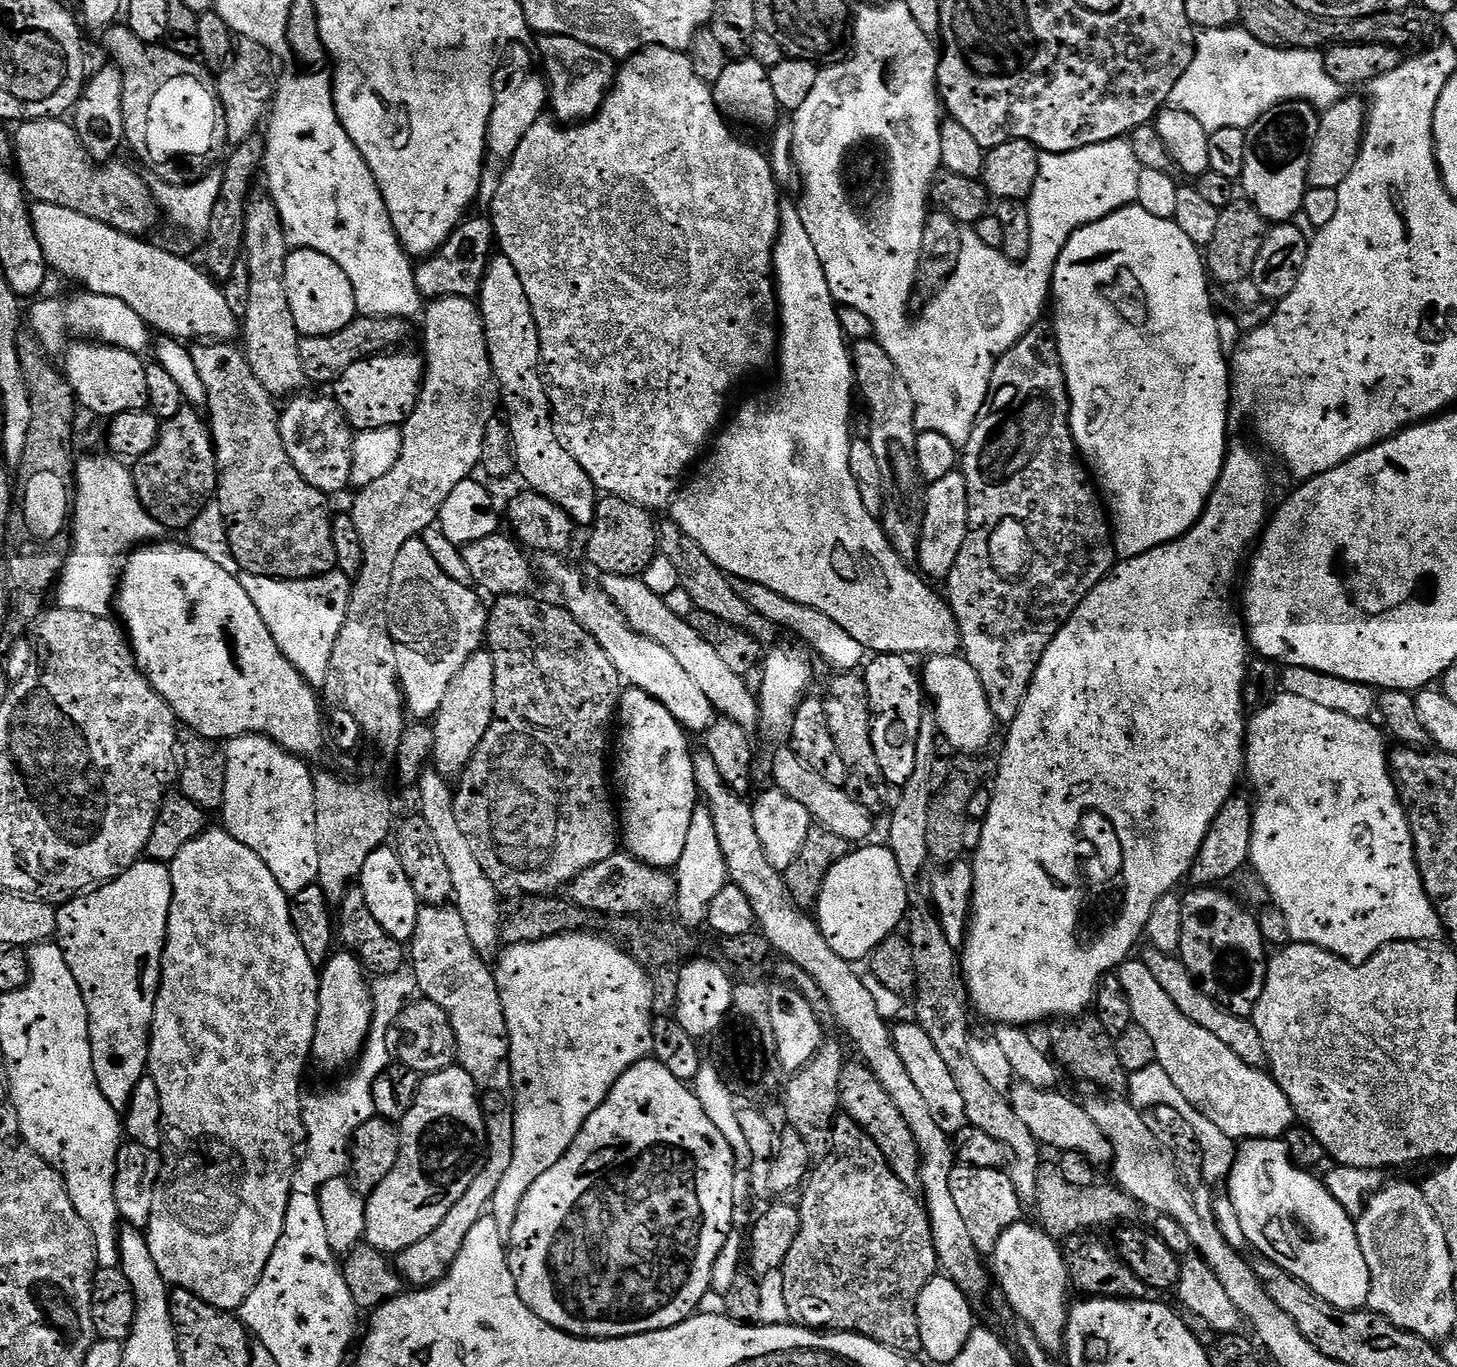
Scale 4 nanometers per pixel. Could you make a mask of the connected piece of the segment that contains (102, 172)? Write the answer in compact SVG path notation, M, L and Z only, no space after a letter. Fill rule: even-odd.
M67 119L26 120L14 132L14 160L18 165L18 175L24 184L25 193L33 201L50 206L62 206L66 210L74 210L74 214L86 214L86 218L94 218L106 226L128 236L147 237L148 231L162 220L160 205L156 203L153 189L128 164L108 162L101 166L92 160L82 146L75 127Z

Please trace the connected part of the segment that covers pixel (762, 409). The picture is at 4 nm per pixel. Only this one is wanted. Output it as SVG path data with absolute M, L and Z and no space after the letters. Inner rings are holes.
M784 202L780 205L780 233L776 239L776 249L772 252L772 264L774 267L774 296L778 301L780 392L774 393L769 400L752 400L737 410L736 421L732 425L729 423L715 437L714 447L707 453L707 456L709 455L708 461L706 461L706 456L703 463L699 465L699 468L701 467L700 476L694 477L695 475L693 475L677 492L676 499L670 505L671 523L678 525L690 538L694 538L694 542L698 542L698 546L702 546L702 550L706 550L710 562L717 564L722 571L728 573L729 577L736 580L749 580L758 586L766 586L766 590L774 590L778 594L782 594L782 598L790 598L802 606L822 610L822 614L834 618L834 622L838 622L838 626L842 626L842 630L846 630L846 634L850 634L857 642L862 642L862 646L869 653L909 654L908 652L921 652L921 657L924 658L959 653L961 651L960 631L947 599L941 593L939 596L931 588L932 584L919 571L911 572L908 569L911 567L896 553L891 542L888 541L881 521L869 514L866 506L862 506L862 494L858 494L858 482L854 478L854 474L850 474L850 446L854 439L854 433L852 433L854 373L852 371L850 344L839 324L838 305L832 299L832 291L826 282L826 274L822 270L822 262L818 262L818 253L814 251L814 242L810 242L810 234L806 231L806 222L802 222L799 207L795 203Z

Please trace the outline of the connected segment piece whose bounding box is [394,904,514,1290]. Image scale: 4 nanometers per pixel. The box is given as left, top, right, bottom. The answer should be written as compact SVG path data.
M425 904L418 914L418 922L414 926L414 934L410 941L410 971L416 978L419 995L423 999L434 1002L446 1010L450 1018L450 1026L456 1035L456 1060L459 1067L474 1078L476 1093L480 1095L480 1109L484 1115L484 1135L486 1155L482 1167L477 1172L470 1190L462 1198L458 1198L458 1206L453 1206L450 1214L442 1218L442 1222L422 1242L414 1242L414 1246L406 1246L406 1250L395 1253L394 1267L405 1285L413 1289L429 1288L442 1278L454 1266L454 1258L458 1258L458 1250L462 1250L462 1242L466 1242L466 1234L474 1227L474 1222L481 1220L489 1211L494 1194L504 1181L506 1170L510 1170L514 1124L512 1113L514 1100L512 1094L512 1067L510 1066L510 1038L506 1026L506 1014L502 1010L502 998L498 994L496 977L490 964L478 950L474 950L474 942L470 942L470 934L466 934L466 925L462 922L462 914L458 914L455 906L442 904Z

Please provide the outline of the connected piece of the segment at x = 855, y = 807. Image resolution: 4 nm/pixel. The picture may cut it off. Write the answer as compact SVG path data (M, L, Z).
M784 746L773 754L771 783L780 788L782 794L794 798L794 802L806 806L806 810L819 827L830 830L830 834L838 834L838 838L846 838L849 845L856 846L867 841L864 839L872 832L873 813L862 807L844 788L830 786L830 782L826 782L826 778L822 778L818 770L803 763L802 758L798 758L798 754L792 751L791 747Z

